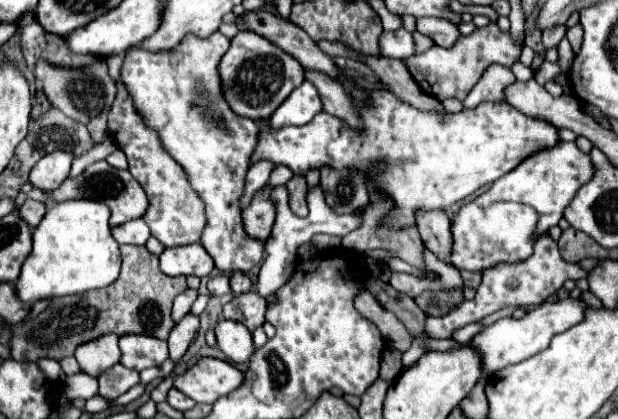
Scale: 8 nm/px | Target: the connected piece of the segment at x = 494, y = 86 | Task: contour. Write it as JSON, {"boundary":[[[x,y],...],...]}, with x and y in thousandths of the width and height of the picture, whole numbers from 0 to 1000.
{"boundary":[[[793,155],[783,169],[783,184],[777,184],[777,193],[751,236],[751,255],[770,255],[780,241],[816,241],[812,217],[828,193],[835,193],[835,184],[825,165],[816,165],[816,155]]]}

